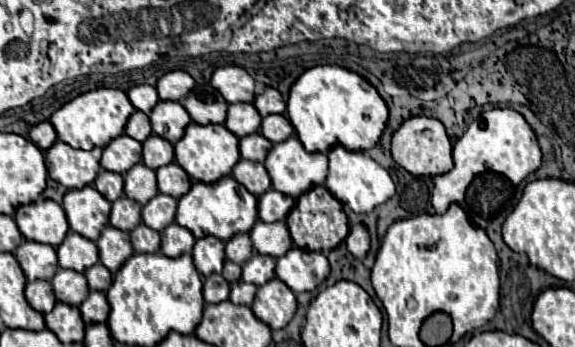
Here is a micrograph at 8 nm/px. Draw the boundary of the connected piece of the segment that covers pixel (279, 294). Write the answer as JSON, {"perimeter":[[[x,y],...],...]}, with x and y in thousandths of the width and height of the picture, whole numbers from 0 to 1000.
{"perimeter":[[[478,798],[468,816],[447,827],[437,890],[471,948],[492,948],[517,890],[517,862],[510,839]]]}

